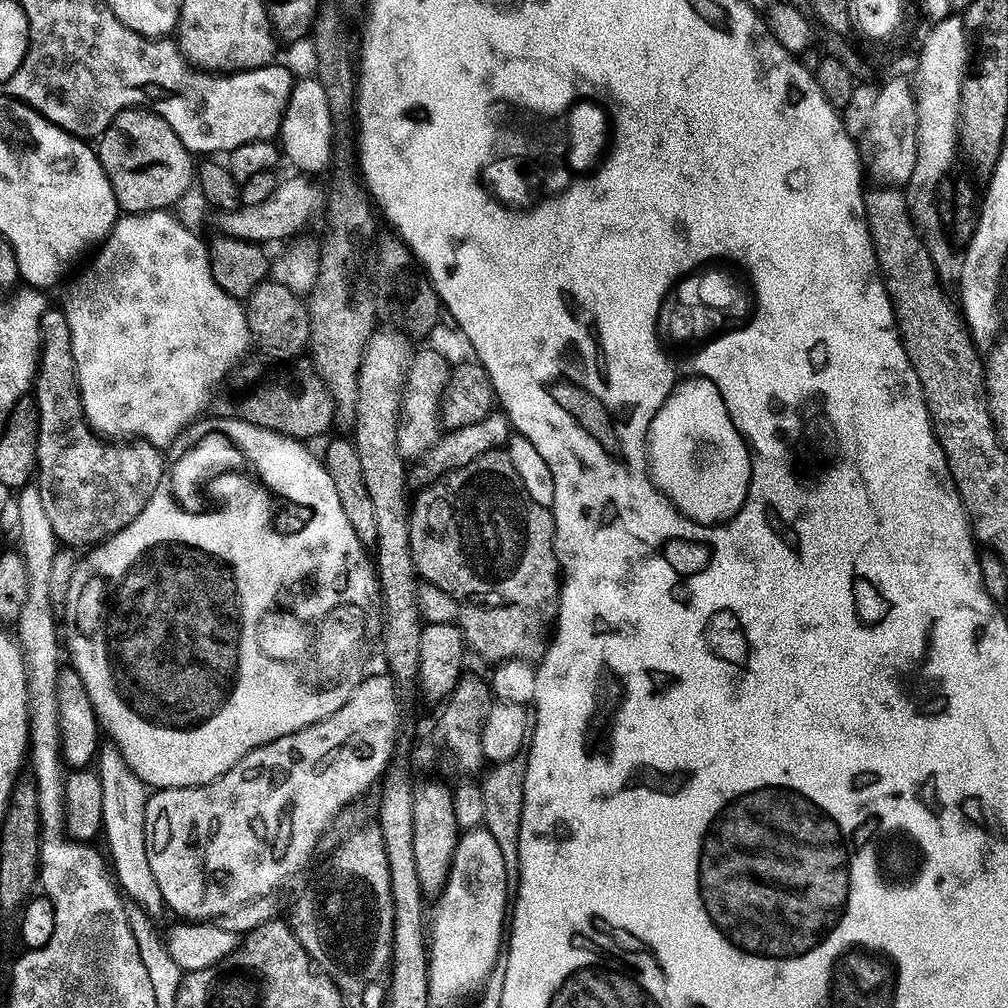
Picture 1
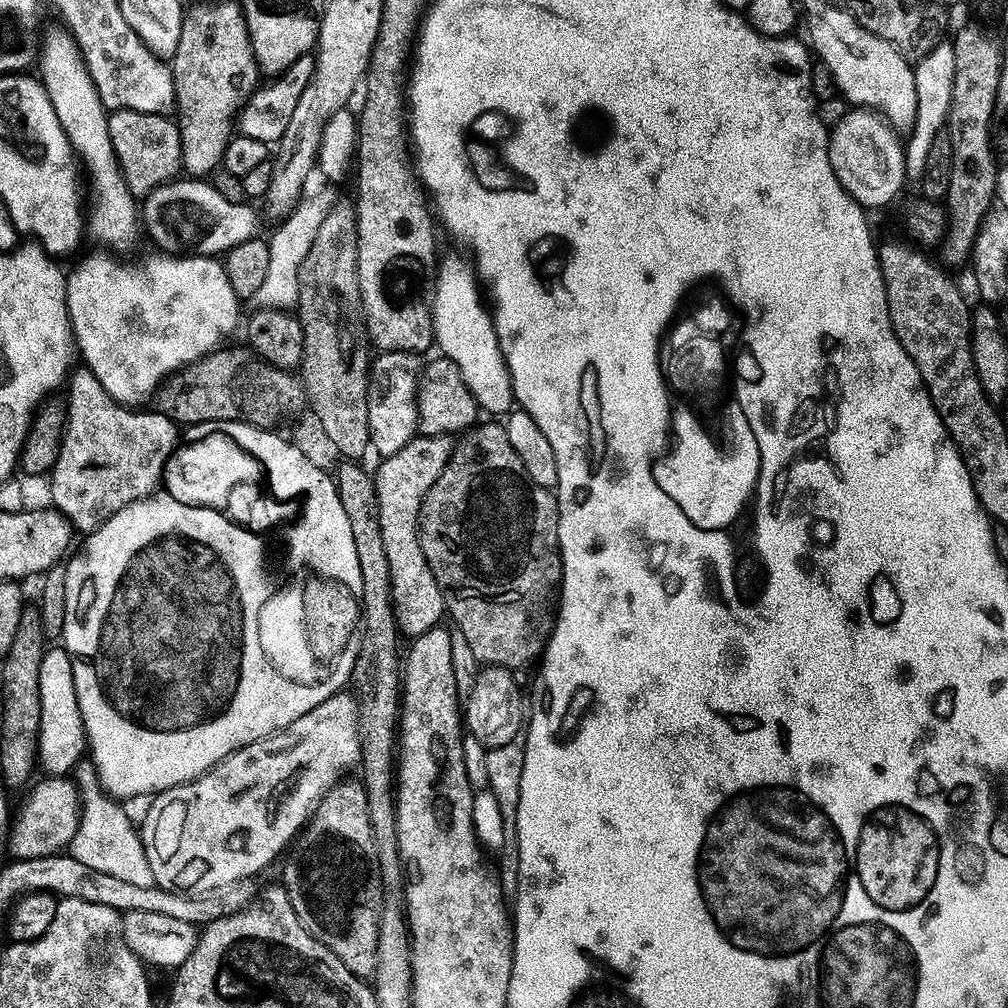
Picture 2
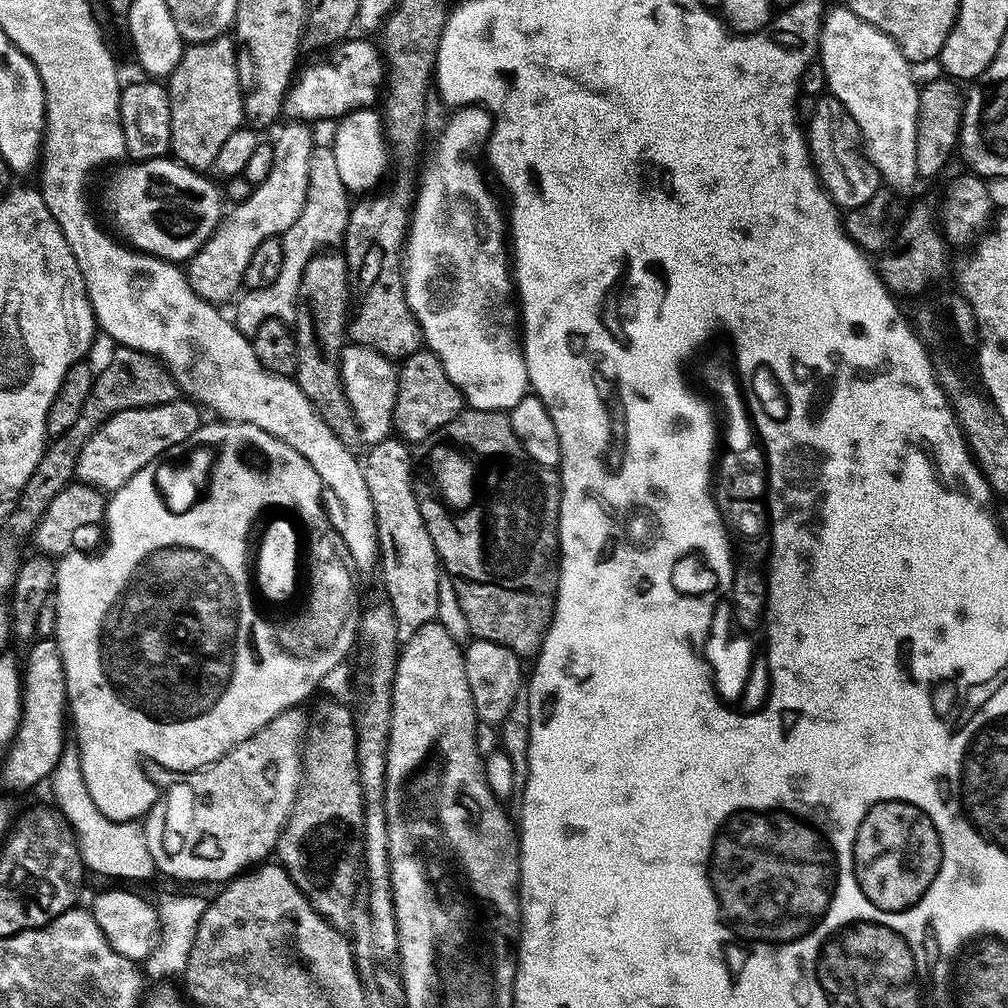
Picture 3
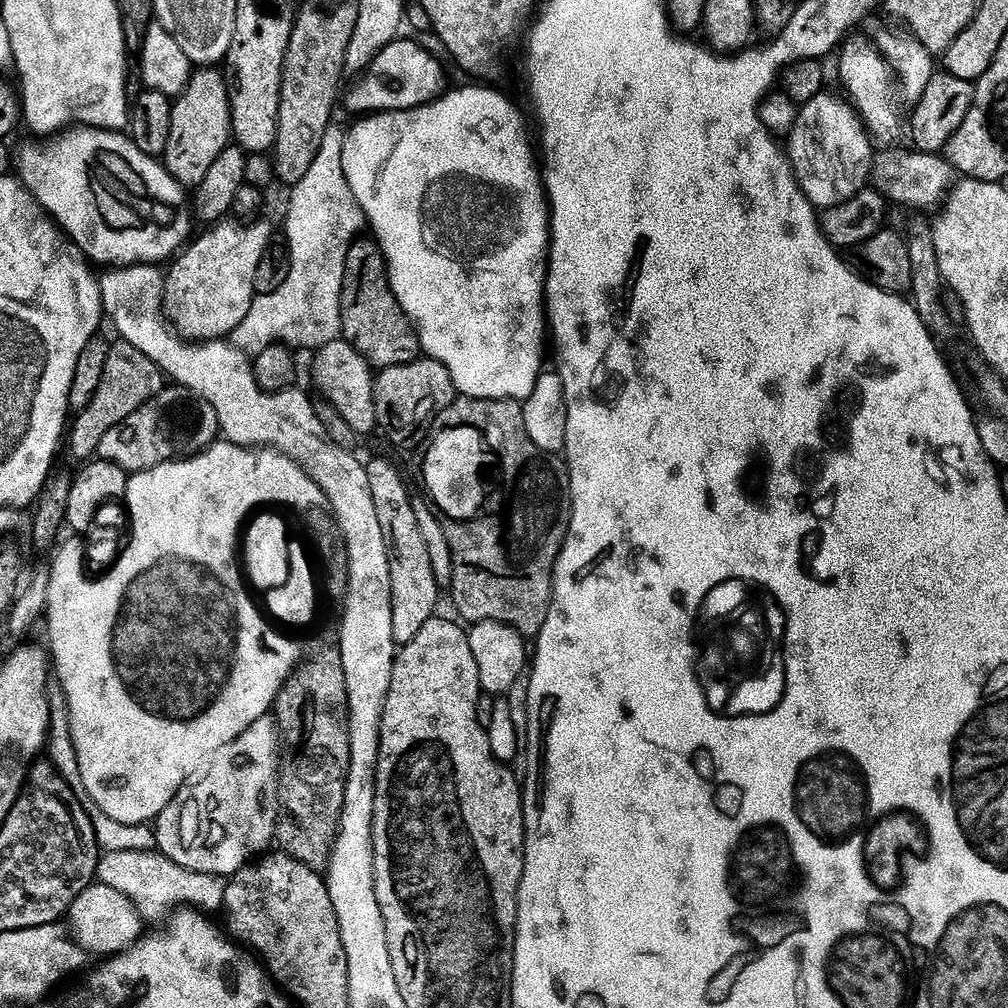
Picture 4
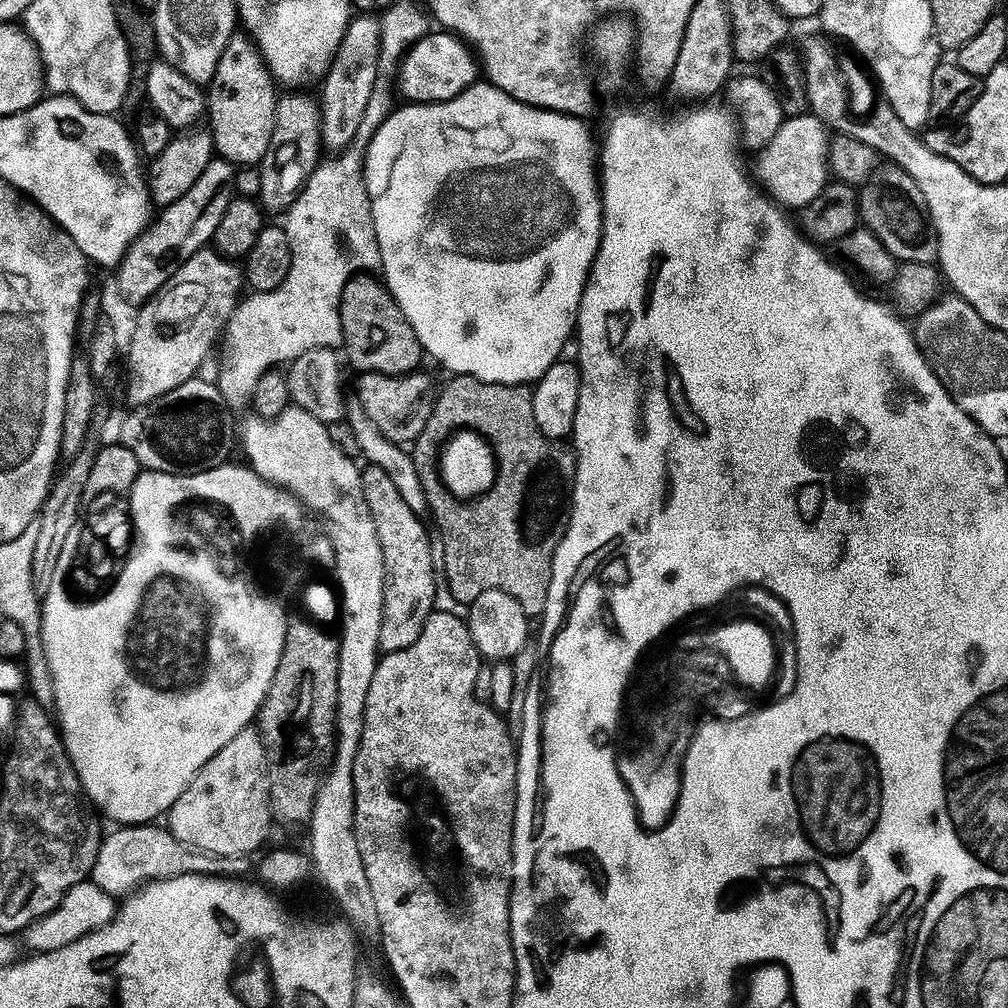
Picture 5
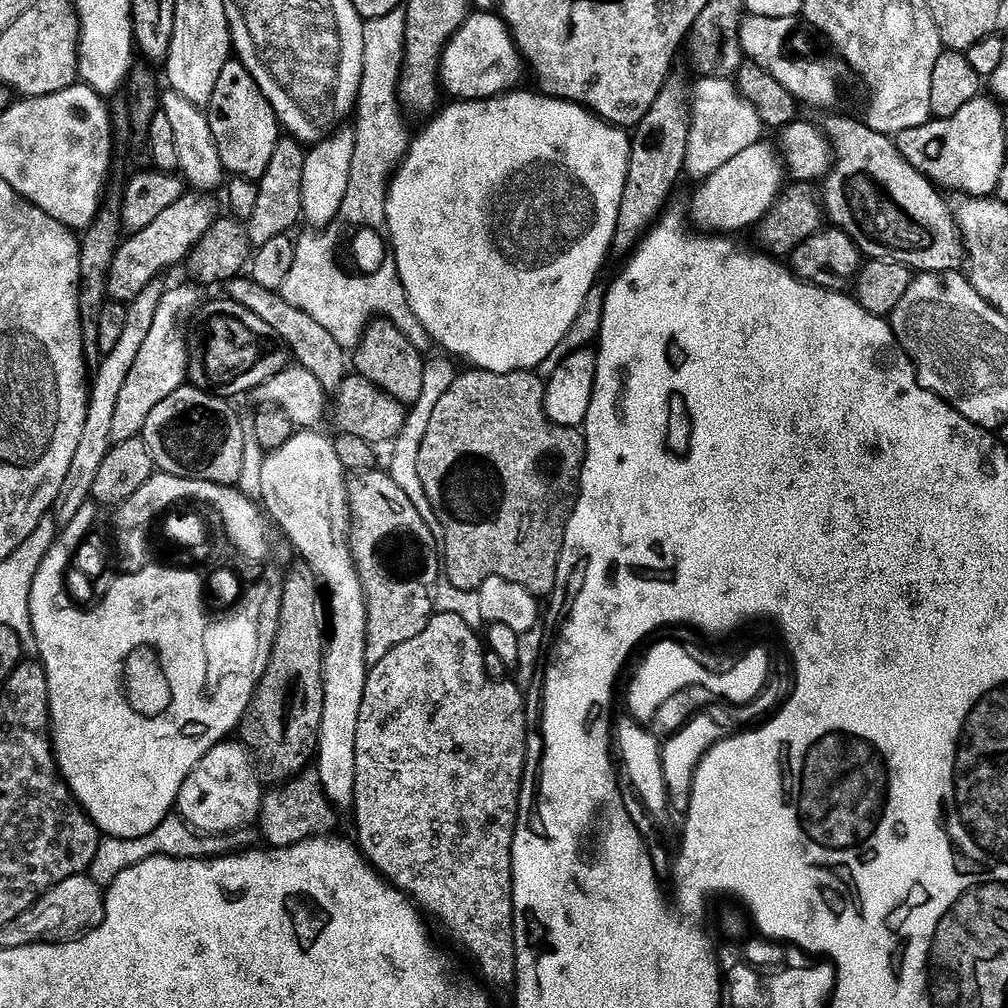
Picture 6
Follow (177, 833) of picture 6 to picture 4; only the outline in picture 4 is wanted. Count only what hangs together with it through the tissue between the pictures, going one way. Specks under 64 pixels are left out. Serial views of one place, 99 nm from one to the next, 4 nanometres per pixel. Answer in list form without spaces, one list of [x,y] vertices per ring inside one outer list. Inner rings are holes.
[[[114,849],[97,859],[95,879],[126,894],[145,921],[163,921],[177,906],[195,906],[200,910],[219,909],[224,902],[225,877],[188,870],[153,849]]]

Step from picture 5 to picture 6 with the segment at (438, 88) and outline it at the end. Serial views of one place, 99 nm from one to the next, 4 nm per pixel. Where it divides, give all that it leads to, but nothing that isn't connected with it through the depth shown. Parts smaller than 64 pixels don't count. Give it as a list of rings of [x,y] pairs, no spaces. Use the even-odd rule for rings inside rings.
[[[475,9],[445,43],[438,62],[437,78],[439,85],[453,99],[484,100],[511,91],[517,85],[516,76],[523,72],[526,72],[523,57],[512,36],[502,30],[499,13]]]

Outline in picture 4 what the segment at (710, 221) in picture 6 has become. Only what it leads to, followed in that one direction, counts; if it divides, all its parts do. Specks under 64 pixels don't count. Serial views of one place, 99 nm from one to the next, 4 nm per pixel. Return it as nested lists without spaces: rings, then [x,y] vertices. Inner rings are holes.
[[[822,90],[810,98],[810,101],[799,105],[795,127],[786,137],[786,155],[797,184],[813,207],[823,210],[857,193],[862,186],[862,182],[859,181],[860,174],[865,175],[869,171],[874,156],[868,139],[869,135],[859,113],[843,97],[840,99],[828,93],[828,90]],[[805,128],[812,128],[812,136]]]

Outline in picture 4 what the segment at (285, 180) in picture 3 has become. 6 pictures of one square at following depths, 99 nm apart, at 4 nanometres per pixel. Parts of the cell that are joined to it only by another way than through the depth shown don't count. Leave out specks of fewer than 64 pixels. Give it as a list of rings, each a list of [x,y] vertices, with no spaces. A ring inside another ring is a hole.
[[[221,218],[211,226],[205,227],[203,229],[205,232],[197,240],[189,239],[186,247],[179,253],[181,256],[177,255],[171,261],[173,264],[169,266],[168,272],[166,268],[162,301],[164,315],[167,323],[174,329],[175,335],[189,342],[219,340],[227,337],[238,326],[238,322],[246,317],[254,297],[253,284],[259,259],[262,258],[273,239],[272,224],[268,220],[256,218],[251,222],[241,222],[236,218],[228,219]]]

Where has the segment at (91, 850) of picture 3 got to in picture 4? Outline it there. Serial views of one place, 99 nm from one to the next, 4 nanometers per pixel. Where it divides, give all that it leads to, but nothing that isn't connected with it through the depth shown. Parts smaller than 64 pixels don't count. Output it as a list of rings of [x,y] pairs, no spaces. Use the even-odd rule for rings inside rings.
[[[50,676],[46,684],[48,706],[48,738],[46,754],[52,765],[63,776],[63,780],[74,790],[75,796],[82,800],[83,808],[94,826],[97,845],[105,851],[114,849],[153,849],[156,845],[155,831],[148,824],[126,824],[106,815],[93,800],[87,797],[84,784],[81,782],[81,771],[78,770],[77,754],[74,751],[73,738],[70,734],[68,703],[60,681]]]

